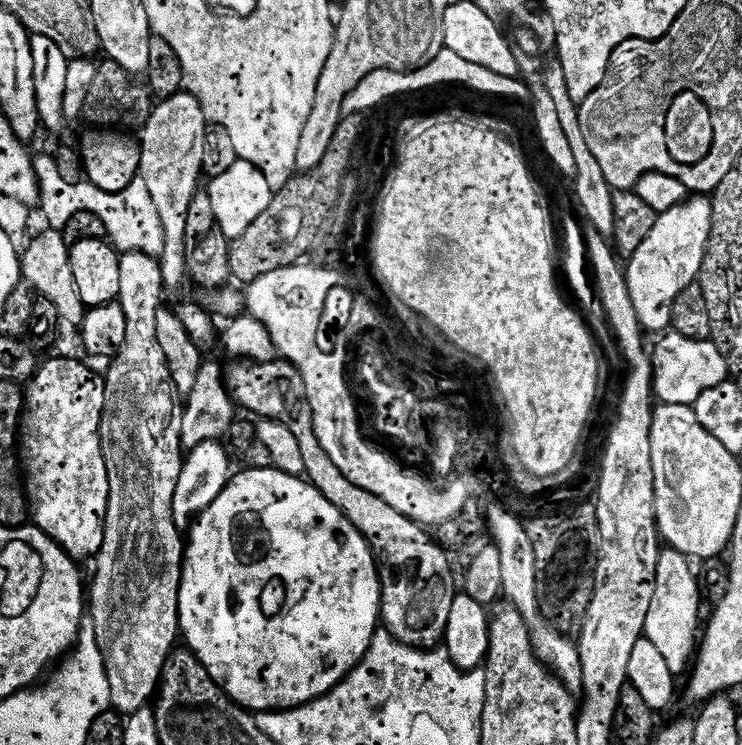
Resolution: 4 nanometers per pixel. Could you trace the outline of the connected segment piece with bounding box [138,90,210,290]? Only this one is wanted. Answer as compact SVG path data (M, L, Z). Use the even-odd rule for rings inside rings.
M181 90L177 96L169 96L167 98L161 99L159 103L155 105L152 109L152 113L149 116L149 120L144 123L143 127L139 129L138 139L140 141L140 174L139 179L146 182L146 190L150 190L150 198L154 198L154 206L158 206L158 218L162 218L162 226L164 227L164 252L158 257L160 262L160 269L162 270L162 278L164 279L165 289L172 290L176 288L180 283L183 282L184 278L189 275L187 258L184 255L184 239L186 238L186 218L187 211L190 210L190 204L194 200L197 192L201 191L202 177L204 176L204 155L206 154L206 134L208 133L210 125L206 114L202 110L200 105L200 100L198 97L192 95L191 92L187 90Z

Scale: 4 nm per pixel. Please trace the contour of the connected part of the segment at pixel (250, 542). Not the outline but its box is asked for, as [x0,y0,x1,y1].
[178,467,382,714]

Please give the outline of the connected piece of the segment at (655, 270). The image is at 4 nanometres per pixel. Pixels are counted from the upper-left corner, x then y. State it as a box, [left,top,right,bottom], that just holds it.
[626,198,712,334]

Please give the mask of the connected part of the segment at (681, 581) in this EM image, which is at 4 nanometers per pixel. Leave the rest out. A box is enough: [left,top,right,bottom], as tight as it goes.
[644,551,702,674]

